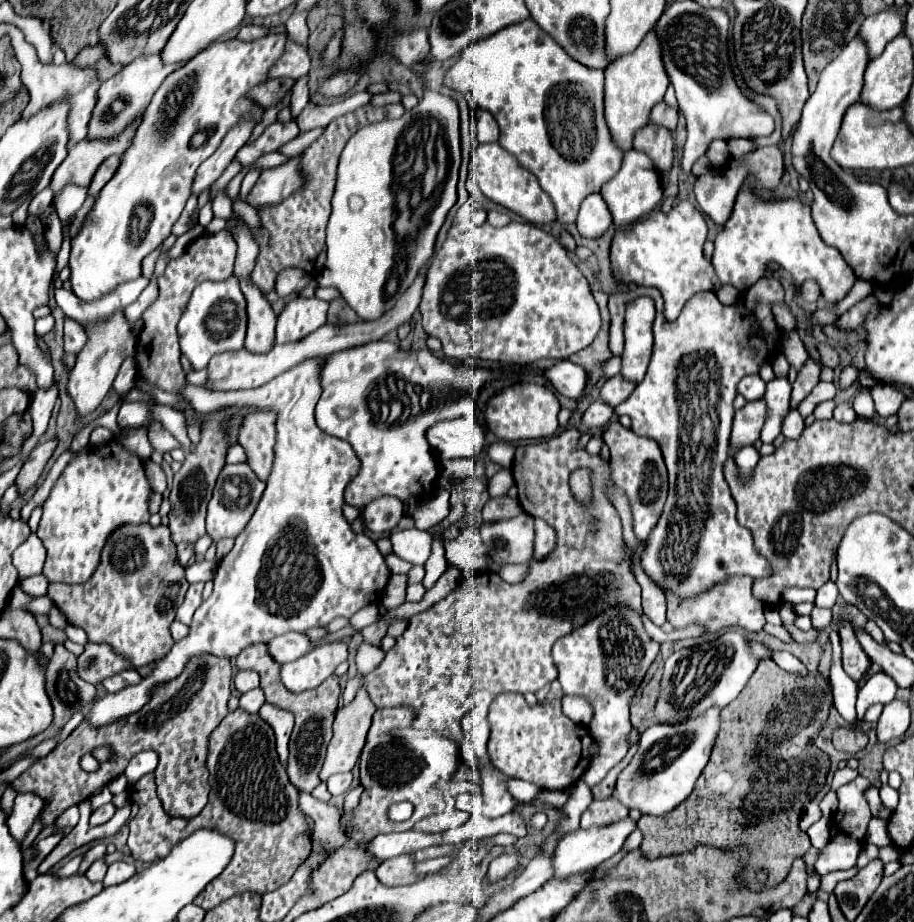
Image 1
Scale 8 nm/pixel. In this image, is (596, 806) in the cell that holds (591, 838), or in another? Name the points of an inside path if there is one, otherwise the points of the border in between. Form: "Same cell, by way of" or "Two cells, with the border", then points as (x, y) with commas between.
Two cells, with the border (581, 828), (590, 829), (593, 827), (604, 827), (607, 825), (613, 825), (613, 823), (618, 823), (619, 821), (626, 820), (627, 817), (630, 817)

